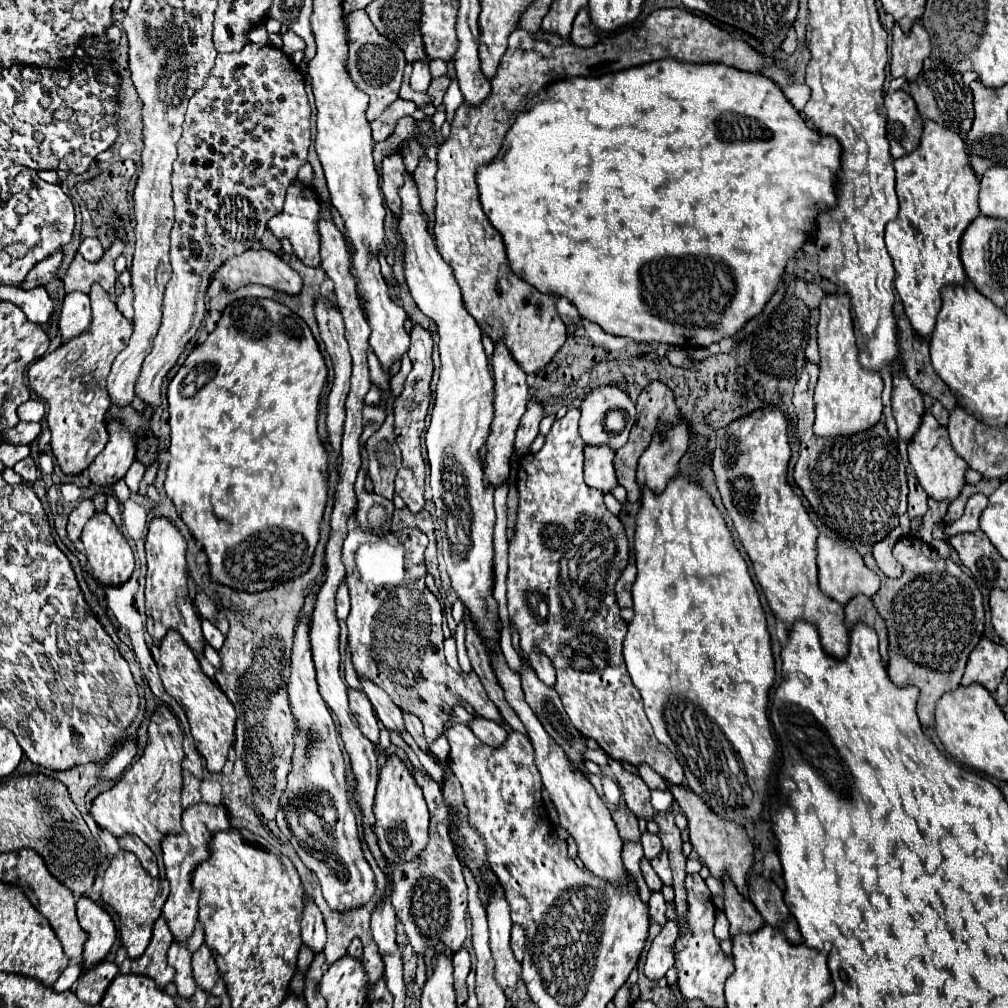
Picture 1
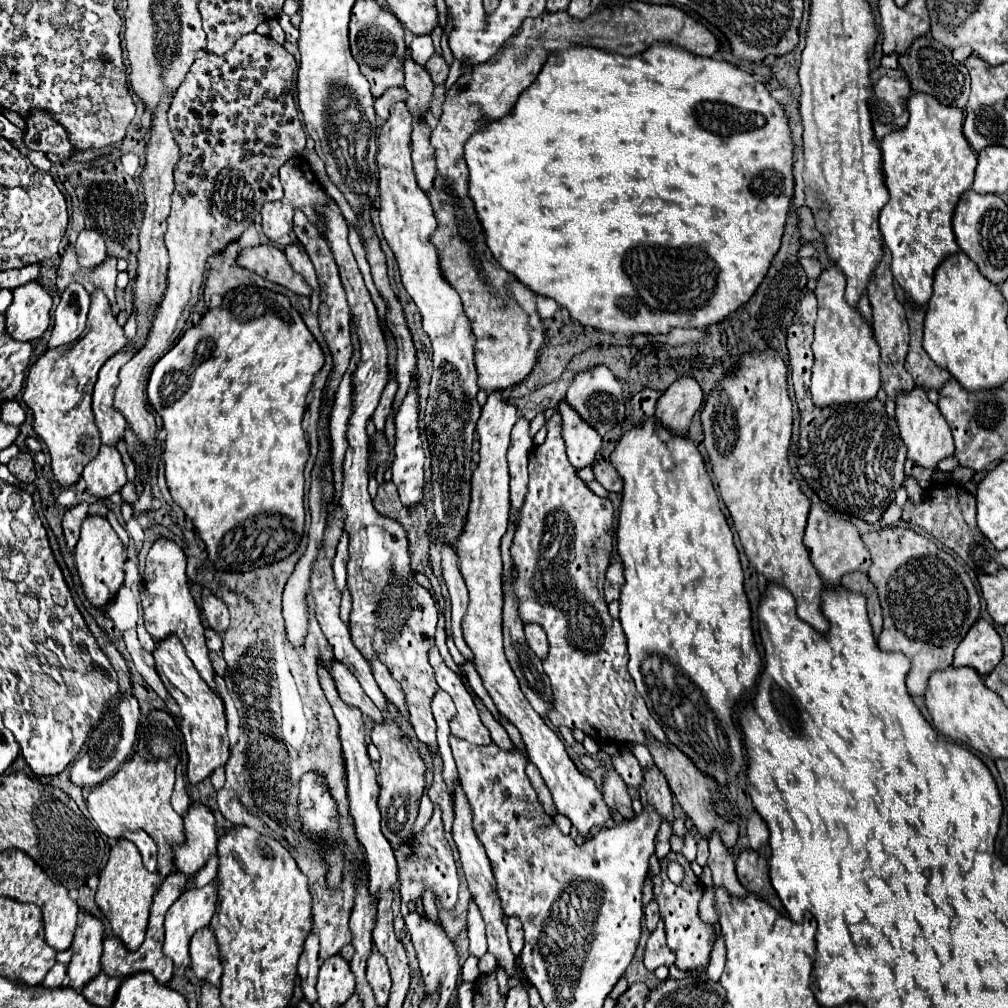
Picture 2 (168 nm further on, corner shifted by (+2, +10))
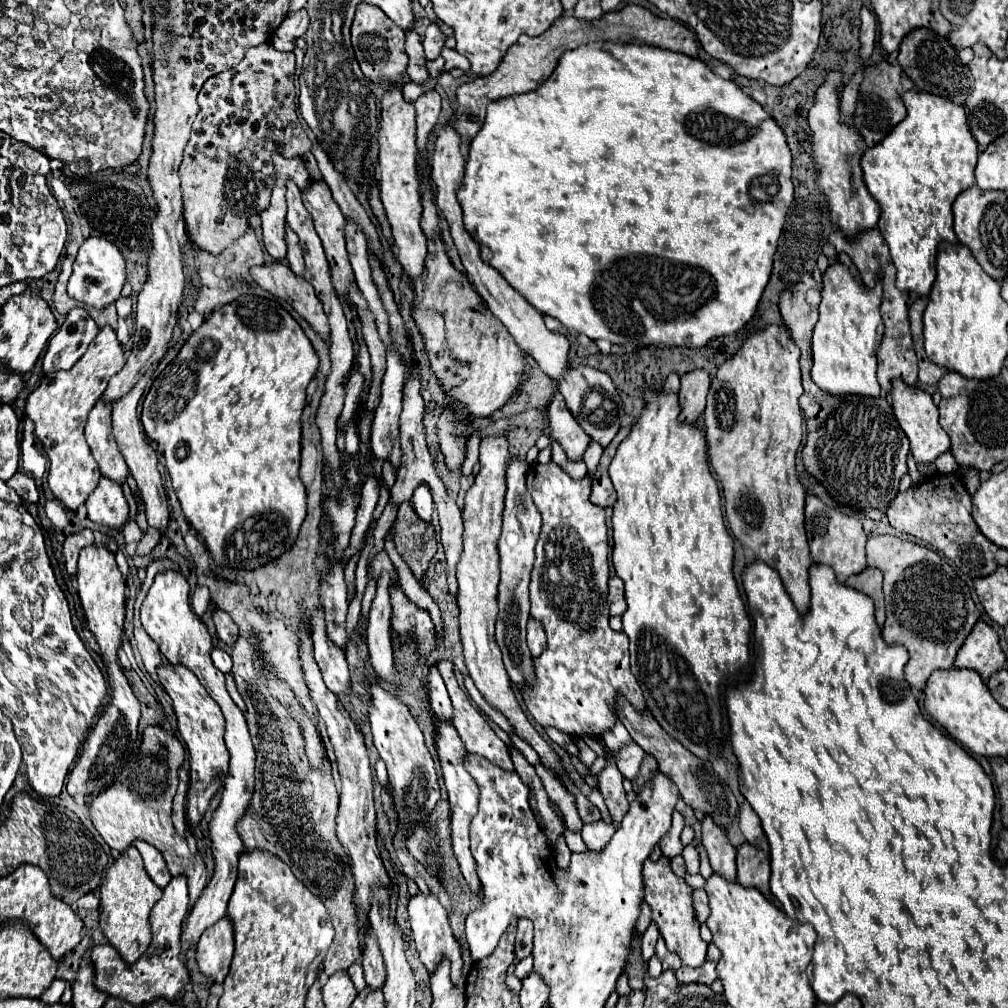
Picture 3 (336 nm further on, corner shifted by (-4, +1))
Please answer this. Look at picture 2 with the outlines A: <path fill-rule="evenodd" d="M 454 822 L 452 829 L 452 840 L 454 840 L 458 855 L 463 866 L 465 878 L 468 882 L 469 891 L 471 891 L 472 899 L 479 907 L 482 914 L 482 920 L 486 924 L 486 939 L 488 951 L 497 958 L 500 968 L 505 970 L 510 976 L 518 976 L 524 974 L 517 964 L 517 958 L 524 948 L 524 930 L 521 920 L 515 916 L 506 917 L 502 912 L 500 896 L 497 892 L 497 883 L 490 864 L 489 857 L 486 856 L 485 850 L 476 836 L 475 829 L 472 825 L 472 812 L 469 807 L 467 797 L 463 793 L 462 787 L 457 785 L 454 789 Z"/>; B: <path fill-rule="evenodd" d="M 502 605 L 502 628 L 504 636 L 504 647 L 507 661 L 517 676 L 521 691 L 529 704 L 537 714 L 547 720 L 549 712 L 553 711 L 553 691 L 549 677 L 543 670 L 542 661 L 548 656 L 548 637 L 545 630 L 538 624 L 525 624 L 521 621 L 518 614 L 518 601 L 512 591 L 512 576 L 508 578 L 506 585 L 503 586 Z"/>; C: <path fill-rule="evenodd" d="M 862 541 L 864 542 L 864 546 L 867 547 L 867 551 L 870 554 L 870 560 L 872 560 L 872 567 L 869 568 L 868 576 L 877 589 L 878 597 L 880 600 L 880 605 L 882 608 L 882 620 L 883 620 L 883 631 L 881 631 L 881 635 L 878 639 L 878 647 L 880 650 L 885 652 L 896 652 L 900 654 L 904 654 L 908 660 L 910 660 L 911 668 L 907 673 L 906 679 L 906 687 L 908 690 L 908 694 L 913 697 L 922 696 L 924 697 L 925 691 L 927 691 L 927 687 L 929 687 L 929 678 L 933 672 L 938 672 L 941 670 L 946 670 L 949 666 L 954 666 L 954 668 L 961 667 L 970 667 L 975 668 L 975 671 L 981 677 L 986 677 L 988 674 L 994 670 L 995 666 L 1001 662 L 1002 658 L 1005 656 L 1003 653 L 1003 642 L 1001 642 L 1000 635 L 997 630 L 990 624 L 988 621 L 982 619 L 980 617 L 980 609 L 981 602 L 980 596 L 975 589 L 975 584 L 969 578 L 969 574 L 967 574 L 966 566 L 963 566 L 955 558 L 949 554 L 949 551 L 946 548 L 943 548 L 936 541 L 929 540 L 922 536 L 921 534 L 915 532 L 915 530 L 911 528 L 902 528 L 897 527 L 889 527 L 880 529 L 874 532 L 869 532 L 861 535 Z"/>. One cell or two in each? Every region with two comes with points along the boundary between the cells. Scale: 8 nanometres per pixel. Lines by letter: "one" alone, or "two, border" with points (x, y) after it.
A: two, border (506, 917), (505, 929), (507, 931), (508, 943), (510, 950), (516, 956)
B: two, border (524, 625), (524, 638), (530, 649), (541, 661)
C: two, border (980, 617), (968, 629), (956, 646), (952, 664)

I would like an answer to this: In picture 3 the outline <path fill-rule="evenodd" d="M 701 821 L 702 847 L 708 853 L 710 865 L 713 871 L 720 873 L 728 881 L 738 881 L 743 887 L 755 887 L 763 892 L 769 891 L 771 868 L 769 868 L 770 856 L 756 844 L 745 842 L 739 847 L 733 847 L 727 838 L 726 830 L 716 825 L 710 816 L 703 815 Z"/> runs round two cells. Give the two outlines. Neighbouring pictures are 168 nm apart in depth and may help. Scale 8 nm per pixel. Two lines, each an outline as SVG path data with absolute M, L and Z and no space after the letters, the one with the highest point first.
M710 816L701 821L702 847L708 853L713 871L728 881L736 881L736 848L729 842L726 830L716 825Z
M745 842L736 848L736 880L743 887L769 891L771 868L769 858L756 844Z

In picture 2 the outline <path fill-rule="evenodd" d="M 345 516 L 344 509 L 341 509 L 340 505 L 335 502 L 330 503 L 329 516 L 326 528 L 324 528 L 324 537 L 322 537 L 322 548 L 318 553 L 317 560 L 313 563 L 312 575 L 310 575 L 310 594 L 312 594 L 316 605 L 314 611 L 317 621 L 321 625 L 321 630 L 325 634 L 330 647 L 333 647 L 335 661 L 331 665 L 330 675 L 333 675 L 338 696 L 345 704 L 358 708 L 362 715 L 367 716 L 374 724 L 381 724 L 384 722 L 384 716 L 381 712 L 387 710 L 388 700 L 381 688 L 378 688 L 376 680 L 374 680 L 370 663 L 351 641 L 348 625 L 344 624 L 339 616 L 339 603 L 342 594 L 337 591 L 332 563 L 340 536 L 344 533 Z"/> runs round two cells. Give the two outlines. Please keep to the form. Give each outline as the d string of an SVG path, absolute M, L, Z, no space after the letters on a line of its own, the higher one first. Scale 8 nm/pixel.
M335 502L330 503L329 516L327 518L326 528L324 528L324 537L322 537L322 548L318 553L317 560L313 563L312 575L310 575L310 594L312 594L316 605L314 611L316 612L317 621L319 625L321 625L321 630L325 634L330 647L333 647L335 660L341 661L341 663L355 675L355 678L357 678L359 684L363 687L365 694L369 696L373 704L375 704L377 708L380 708L380 710L385 711L387 710L388 700L381 688L378 688L376 680L374 680L370 663L361 655L361 652L355 648L351 641L348 625L344 624L339 616L339 603L342 594L337 591L332 563L340 536L344 533L345 516L344 509L341 509L340 505Z
M335 660L333 662L330 668L330 675L333 675L338 696L345 704L358 708L362 715L367 716L374 724L384 722L382 710L373 704L369 696L365 694L357 678L355 678L355 675L341 661Z

